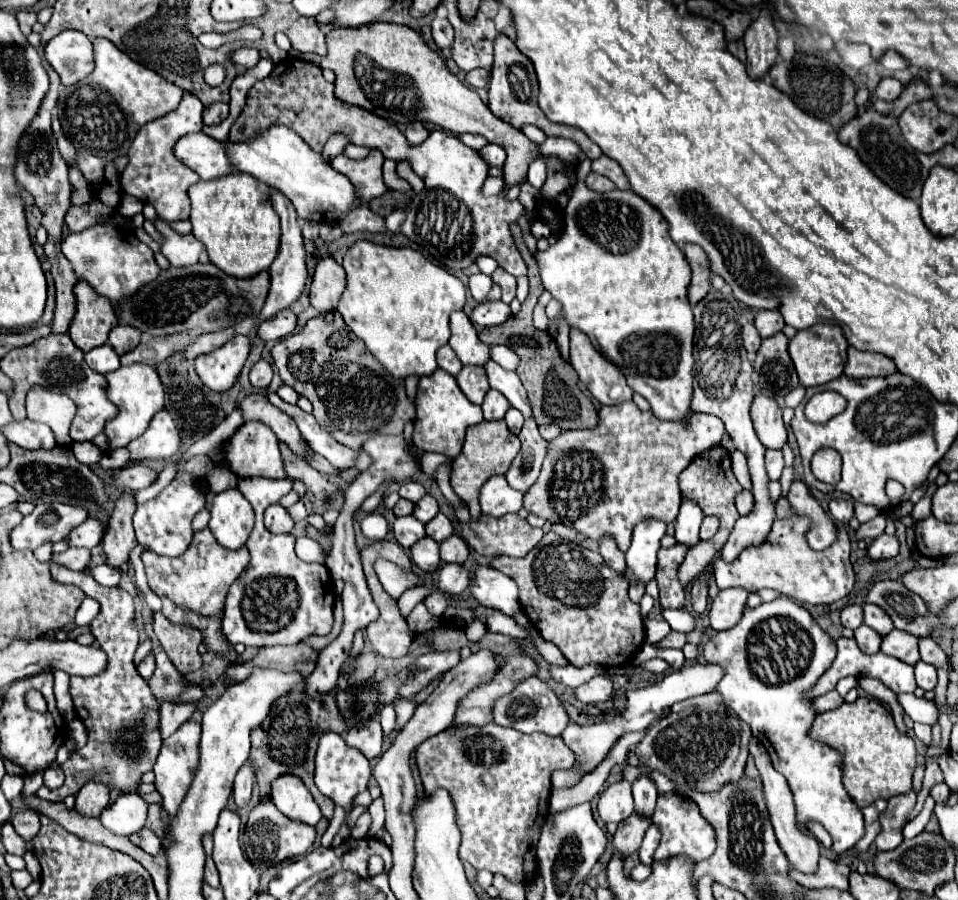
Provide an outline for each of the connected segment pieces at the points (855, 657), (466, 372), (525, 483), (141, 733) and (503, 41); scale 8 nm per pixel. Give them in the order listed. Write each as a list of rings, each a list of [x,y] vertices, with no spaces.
[[[840,637],[836,641],[836,647],[838,647],[838,655],[832,663],[832,667],[824,673],[824,677],[814,685],[812,693],[806,695],[806,697],[818,697],[818,695],[824,695],[826,691],[830,691],[842,677],[874,677],[874,679],[880,679],[886,687],[890,687],[894,693],[914,693],[916,689],[916,681],[914,681],[914,669],[902,661],[898,661],[896,657],[890,657],[882,651],[878,651],[876,655],[866,655],[858,649],[856,645],[856,639],[846,639],[846,637]]]
[[[464,365],[462,371],[456,375],[456,381],[462,393],[476,405],[484,401],[484,395],[490,389],[484,367],[476,367],[476,365]]]
[[[534,417],[526,419],[526,423],[520,431],[520,441],[522,441],[522,449],[516,455],[516,459],[512,461],[510,469],[506,471],[506,479],[512,485],[512,489],[526,493],[538,479],[538,473],[540,473],[540,467],[542,467],[542,461],[546,455],[546,445],[548,445],[540,437]]]
[[[50,561],[52,577],[60,583],[74,583],[78,585],[88,597],[100,603],[100,613],[94,617],[92,635],[96,637],[98,645],[108,653],[108,665],[94,677],[70,677],[70,695],[74,701],[76,715],[80,715],[82,723],[86,725],[88,743],[82,749],[76,749],[72,757],[64,763],[66,767],[66,781],[60,789],[38,789],[38,797],[46,801],[64,801],[68,795],[76,795],[80,787],[104,775],[110,779],[116,791],[128,793],[138,783],[146,771],[152,771],[156,755],[162,745],[160,737],[160,705],[148,685],[142,679],[134,665],[134,653],[138,649],[138,627],[134,623],[134,599],[120,587],[104,587],[98,585],[90,573],[72,571],[64,565]]]
[[[498,33],[494,41],[494,65],[492,65],[492,81],[490,81],[488,97],[490,97],[488,105],[494,111],[494,115],[500,119],[506,119],[512,127],[518,129],[522,125],[532,123],[532,125],[538,125],[546,135],[574,139],[590,159],[598,159],[602,155],[602,149],[594,141],[590,141],[590,137],[582,129],[548,121],[548,117],[538,107],[538,81],[536,81],[536,71],[532,61],[526,59],[526,55],[504,33]]]

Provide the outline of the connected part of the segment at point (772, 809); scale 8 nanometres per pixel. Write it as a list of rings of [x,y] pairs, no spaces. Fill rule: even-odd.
[[[752,737],[750,739],[750,755],[754,757],[756,761],[756,767],[760,771],[760,779],[762,779],[762,793],[764,793],[764,799],[766,799],[766,807],[768,807],[768,815],[770,815],[770,823],[774,827],[774,833],[776,833],[776,839],[782,847],[782,851],[786,853],[790,865],[800,871],[800,873],[816,873],[818,869],[818,859],[820,859],[820,843],[816,837],[812,835],[806,835],[804,829],[800,829],[796,825],[796,819],[794,819],[794,801],[792,801],[792,793],[790,793],[790,787],[786,785],[786,779],[772,767],[772,761],[764,749],[764,745]]]

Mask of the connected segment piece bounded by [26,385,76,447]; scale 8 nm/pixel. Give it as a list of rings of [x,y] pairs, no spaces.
[[[34,385],[26,397],[26,411],[30,421],[46,423],[54,431],[58,445],[66,445],[66,447],[72,445],[68,431],[76,415],[76,405],[70,397]]]

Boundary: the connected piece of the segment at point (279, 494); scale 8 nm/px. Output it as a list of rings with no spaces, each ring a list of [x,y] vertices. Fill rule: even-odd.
[[[240,477],[238,489],[252,503],[256,511],[256,525],[246,541],[250,551],[250,565],[244,573],[232,583],[226,607],[222,631],[226,639],[236,645],[292,645],[300,643],[308,635],[328,635],[334,623],[333,608],[336,596],[326,592],[322,577],[330,577],[328,569],[320,563],[304,563],[294,551],[294,535],[274,535],[264,527],[262,515],[266,507],[278,503],[292,489],[290,479],[274,481],[266,477]]]

